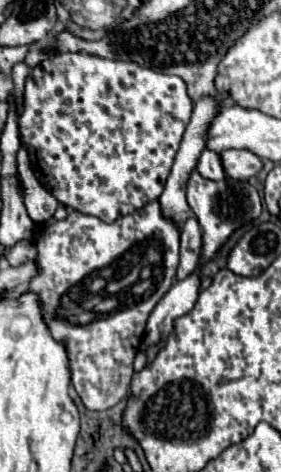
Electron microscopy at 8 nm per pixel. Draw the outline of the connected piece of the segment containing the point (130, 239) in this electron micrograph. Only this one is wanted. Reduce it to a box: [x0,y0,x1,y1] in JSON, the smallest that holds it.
[28,200,180,410]

